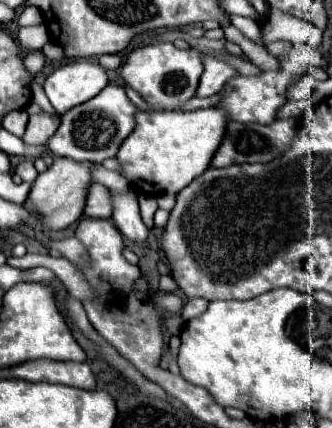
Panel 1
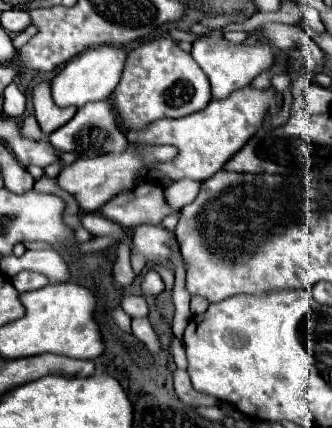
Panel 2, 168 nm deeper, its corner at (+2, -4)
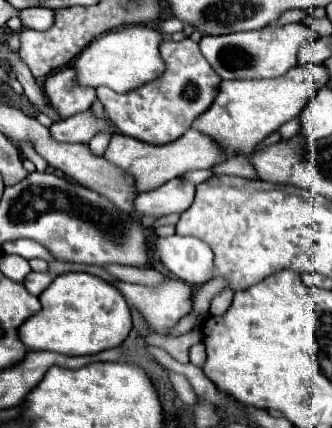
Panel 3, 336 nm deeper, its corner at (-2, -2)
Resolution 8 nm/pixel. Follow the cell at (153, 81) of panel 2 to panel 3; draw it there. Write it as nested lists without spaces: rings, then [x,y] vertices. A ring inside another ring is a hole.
[[[184,38],[180,42],[164,40],[160,44],[160,54],[166,62],[166,72],[154,82],[148,82],[146,86],[128,94],[118,94],[106,86],[100,86],[96,90],[98,100],[104,104],[108,122],[120,134],[156,146],[178,140],[192,126],[192,122],[210,108],[222,82],[202,56],[198,44],[190,38]]]

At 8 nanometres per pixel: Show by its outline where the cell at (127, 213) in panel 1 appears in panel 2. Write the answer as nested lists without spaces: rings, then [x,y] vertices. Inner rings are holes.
[[[140,224],[132,228],[133,249],[131,251],[131,266],[139,275],[148,260],[158,264],[166,264],[170,256],[170,232],[162,226]]]

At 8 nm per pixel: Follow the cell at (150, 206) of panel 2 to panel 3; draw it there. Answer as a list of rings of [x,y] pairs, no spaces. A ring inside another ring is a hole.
[[[174,178],[164,186],[160,186],[158,190],[138,194],[134,200],[134,212],[138,216],[154,216],[154,218],[172,212],[184,212],[186,208],[190,208],[194,200],[194,192],[196,186],[192,182]]]

